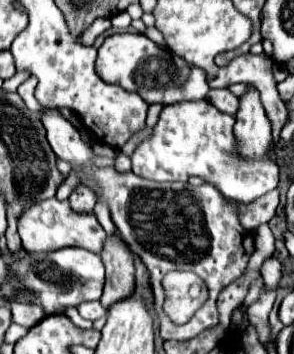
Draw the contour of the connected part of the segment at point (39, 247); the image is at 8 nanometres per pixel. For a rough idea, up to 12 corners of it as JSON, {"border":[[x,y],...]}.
{"border":[[55,196],[23,210],[27,252],[79,246],[99,254],[105,230]]}

